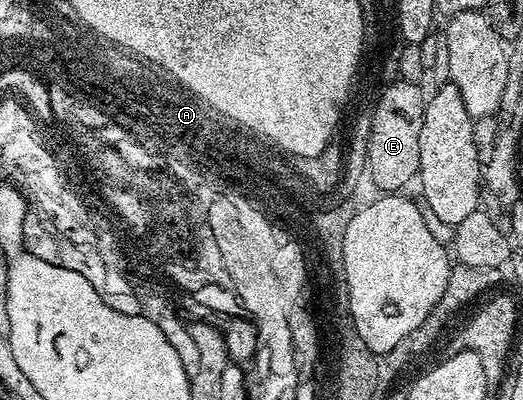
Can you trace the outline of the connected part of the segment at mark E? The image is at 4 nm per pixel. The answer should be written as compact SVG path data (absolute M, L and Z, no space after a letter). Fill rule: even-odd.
M396 79L385 86L380 97L372 106L373 117L370 123L367 176L379 185L397 185L401 191L417 180L420 172L420 152L418 139L422 135L422 119L426 93L415 81Z

